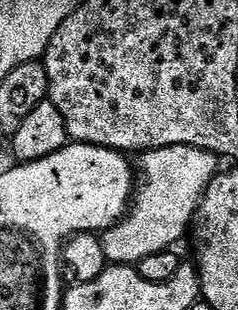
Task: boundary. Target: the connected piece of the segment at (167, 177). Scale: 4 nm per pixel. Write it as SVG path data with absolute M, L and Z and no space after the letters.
M163 147L160 151L146 152L142 159L143 175L141 171L141 178L138 180L129 214L101 235L105 257L111 265L137 265L145 257L153 257L153 253L172 250L176 246L174 243L190 227L192 230L197 219L199 205L207 192L207 186L217 174L216 156L196 147Z

